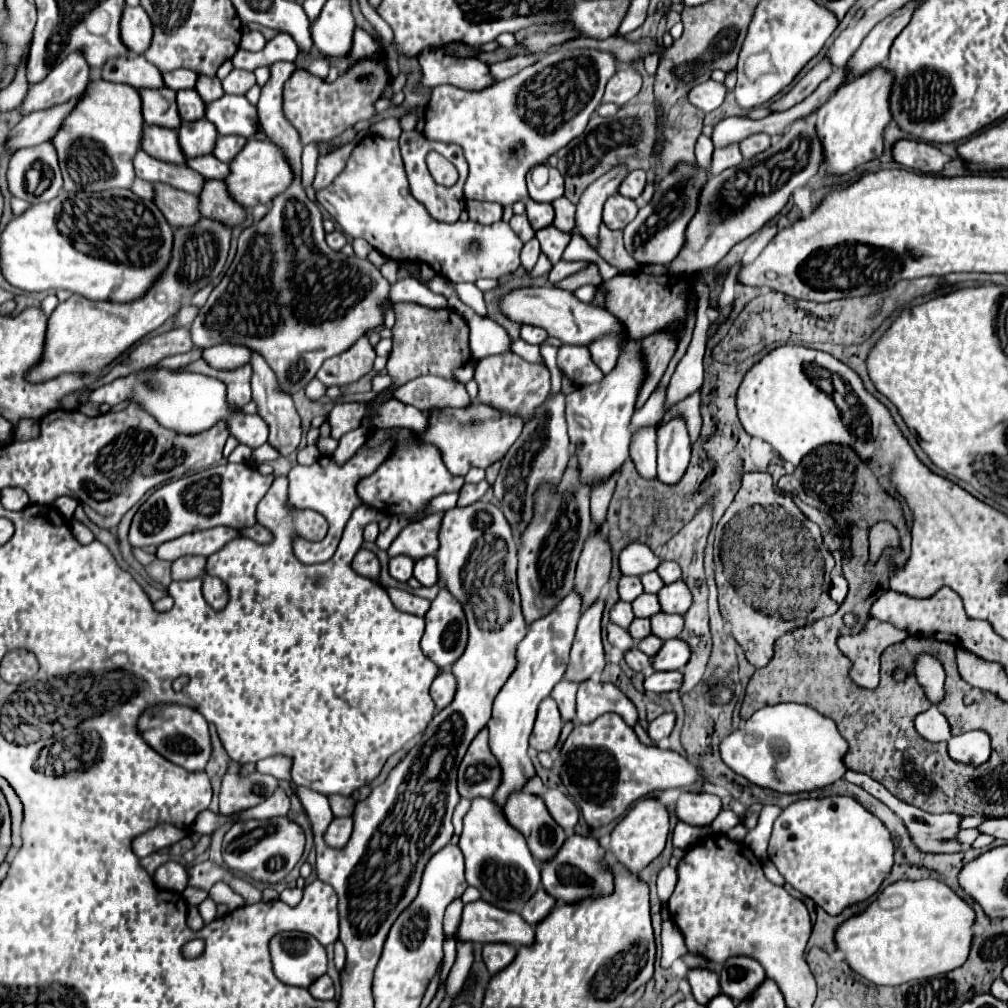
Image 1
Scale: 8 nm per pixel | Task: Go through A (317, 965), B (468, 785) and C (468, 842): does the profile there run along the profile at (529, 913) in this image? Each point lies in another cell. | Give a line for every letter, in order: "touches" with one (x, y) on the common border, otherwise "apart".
A: apart
B: apart
C: touches (529, 898)

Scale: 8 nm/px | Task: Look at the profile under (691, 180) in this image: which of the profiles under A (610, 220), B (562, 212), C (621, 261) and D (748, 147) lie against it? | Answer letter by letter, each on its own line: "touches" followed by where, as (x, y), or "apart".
A: touches (631, 220)
B: apart
C: touches (628, 251)
D: apart

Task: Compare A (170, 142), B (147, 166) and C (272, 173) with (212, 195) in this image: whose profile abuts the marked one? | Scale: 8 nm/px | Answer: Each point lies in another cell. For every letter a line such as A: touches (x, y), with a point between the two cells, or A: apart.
A: apart
B: touches (202, 187)
C: touches (232, 196)

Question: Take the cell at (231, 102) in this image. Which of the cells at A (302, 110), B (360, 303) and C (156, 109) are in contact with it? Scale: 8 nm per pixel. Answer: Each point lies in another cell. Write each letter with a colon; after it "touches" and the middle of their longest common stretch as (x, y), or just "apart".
A: apart
B: touches (257, 117)
C: apart

